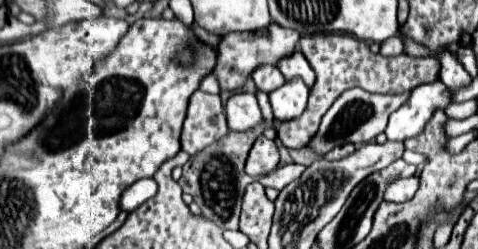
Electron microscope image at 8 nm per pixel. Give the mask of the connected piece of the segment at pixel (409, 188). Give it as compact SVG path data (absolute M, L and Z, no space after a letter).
M414 175L414 177L408 177L404 181L394 181L388 189L386 189L386 195L384 199L386 201L410 201L414 195L416 195L416 185L420 185L420 177Z

